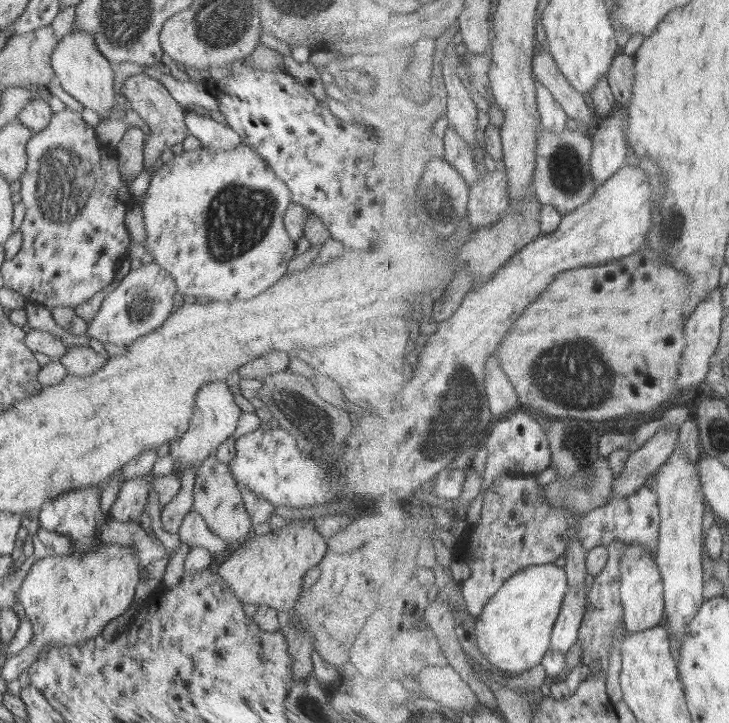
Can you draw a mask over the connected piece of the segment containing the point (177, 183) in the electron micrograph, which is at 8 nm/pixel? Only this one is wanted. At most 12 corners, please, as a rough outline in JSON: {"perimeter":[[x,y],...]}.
{"perimeter":[[248,144],[151,175],[147,259],[178,296],[285,275],[291,192]]}

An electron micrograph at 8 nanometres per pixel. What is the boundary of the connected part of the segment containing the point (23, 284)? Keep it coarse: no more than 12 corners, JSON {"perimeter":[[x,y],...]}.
{"perimeter":[[80,112],[30,137],[4,287],[51,310],[110,285],[132,180]]}

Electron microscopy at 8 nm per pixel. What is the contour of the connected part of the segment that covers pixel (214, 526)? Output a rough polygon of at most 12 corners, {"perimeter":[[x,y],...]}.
{"perimeter":[[198,467],[193,509],[222,540],[242,544],[252,524],[230,467]]}

